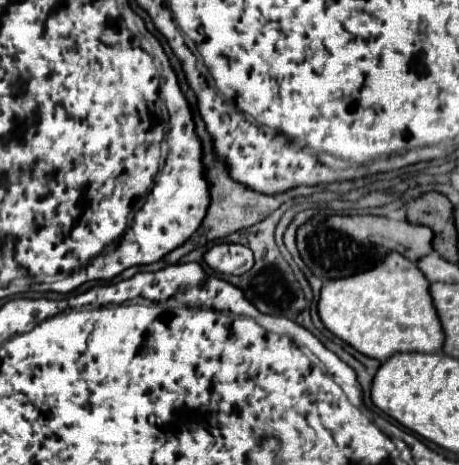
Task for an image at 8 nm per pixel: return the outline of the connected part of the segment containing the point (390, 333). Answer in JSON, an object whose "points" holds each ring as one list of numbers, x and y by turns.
{"points":[[387,253,385,259,363,273,327,281,317,305,323,325,359,353,385,361,393,353,421,351,439,353,443,347,443,329,433,309,429,281,419,267,399,253]]}

